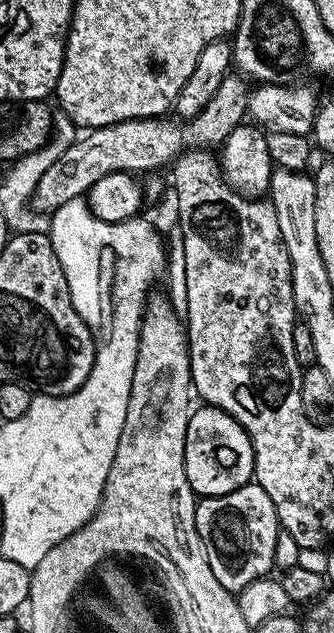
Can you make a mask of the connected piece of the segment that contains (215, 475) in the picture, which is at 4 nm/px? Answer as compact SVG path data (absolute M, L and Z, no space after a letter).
M205 404L199 407L191 413L186 433L186 475L195 495L215 498L253 479L254 449L248 432L228 412Z

